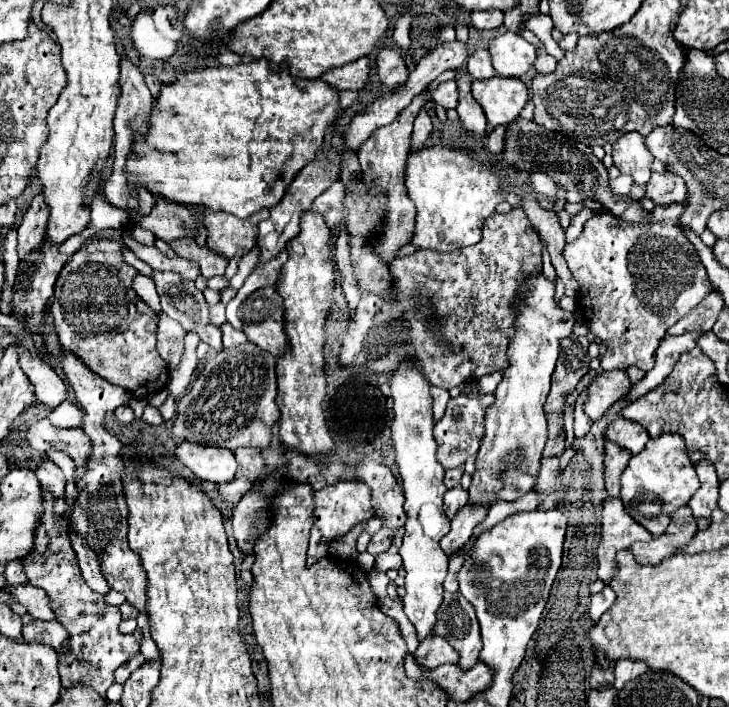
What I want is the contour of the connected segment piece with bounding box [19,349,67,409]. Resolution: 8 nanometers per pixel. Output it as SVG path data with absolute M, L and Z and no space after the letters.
M21 351L21 367L29 375L31 383L35 385L37 401L45 403L47 407L57 407L67 397L67 385L61 381L61 377L47 365L43 365L39 359L33 359L27 351Z

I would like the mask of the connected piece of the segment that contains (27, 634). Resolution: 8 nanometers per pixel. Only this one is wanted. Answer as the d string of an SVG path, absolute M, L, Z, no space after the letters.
M55 619L55 621L33 621L31 625L23 627L23 639L27 643L47 643L61 651L63 643L67 641L67 631L65 627Z

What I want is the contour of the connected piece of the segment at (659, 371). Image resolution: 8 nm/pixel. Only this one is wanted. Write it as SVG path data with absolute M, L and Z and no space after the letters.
M693 331L693 333L683 333L683 335L669 335L661 341L661 347L657 349L657 361L655 367L637 383L631 387L627 399L635 401L637 397L645 395L647 391L651 391L653 387L657 387L659 383L665 381L665 377L673 371L673 365L677 363L679 355L693 349L697 343L697 337L701 337L701 331Z

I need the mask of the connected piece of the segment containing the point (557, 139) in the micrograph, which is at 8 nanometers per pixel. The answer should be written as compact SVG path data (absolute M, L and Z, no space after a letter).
M517 117L513 123L505 125L505 147L501 151L503 161L519 171L519 173L545 173L549 175L563 191L577 191L579 195L603 205L611 215L625 223L647 223L651 219L651 211L645 211L641 203L627 195L615 195L609 187L609 173L605 165L593 155L589 147L579 147L573 139L567 139L567 135L561 135L557 131L549 131L535 123L533 119Z

